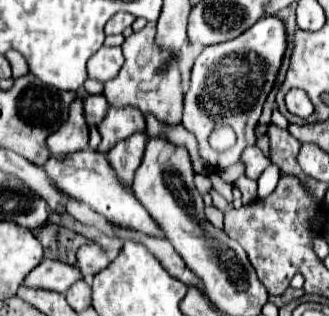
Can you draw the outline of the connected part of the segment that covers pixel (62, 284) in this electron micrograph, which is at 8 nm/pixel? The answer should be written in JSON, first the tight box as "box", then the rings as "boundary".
{"box":[24,259,84,293],"boundary":[[[44,259],[28,275],[28,279],[24,279],[24,285],[66,293],[80,279],[84,279],[84,277],[76,265],[68,265],[68,263],[62,263],[56,259]]]}

